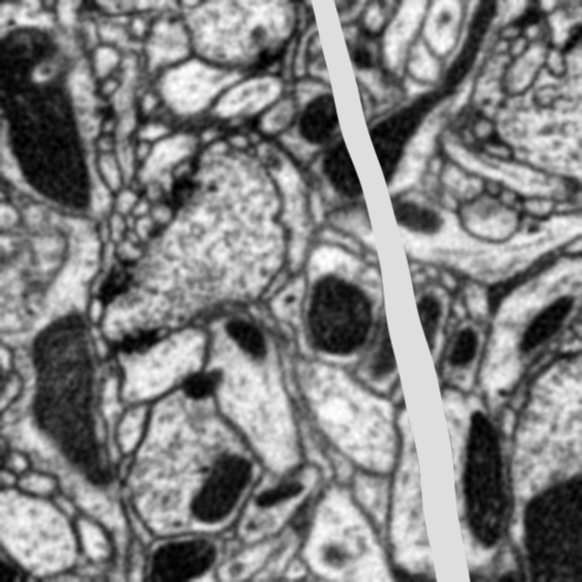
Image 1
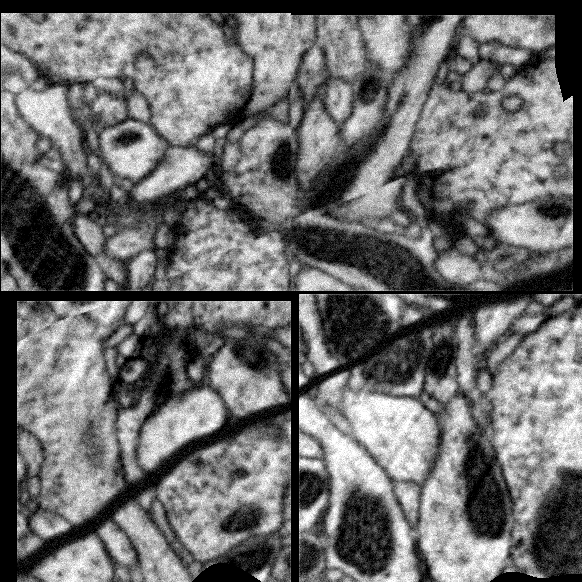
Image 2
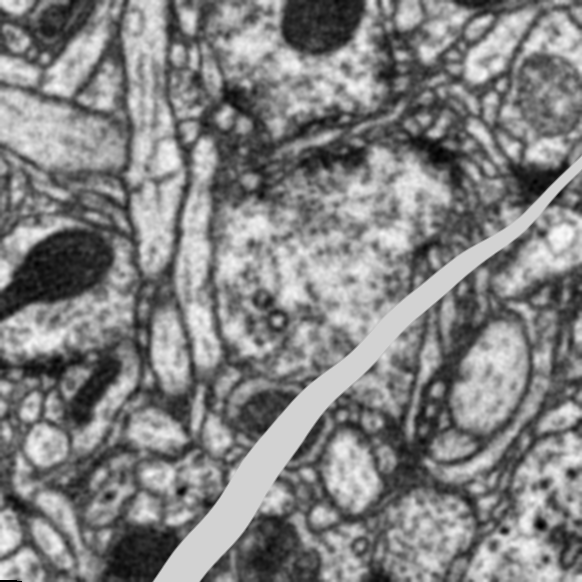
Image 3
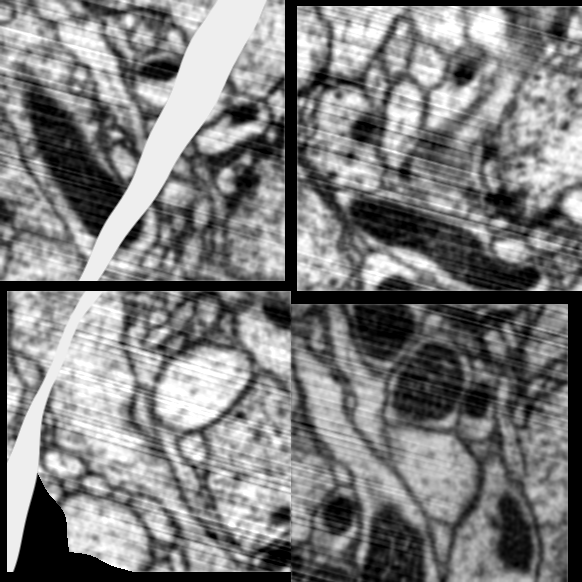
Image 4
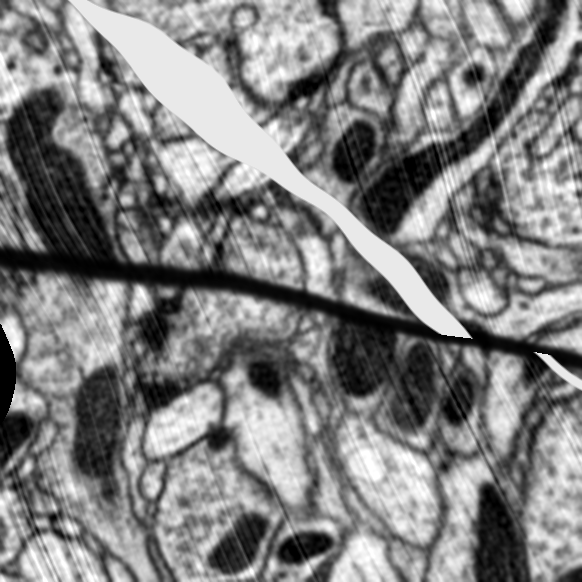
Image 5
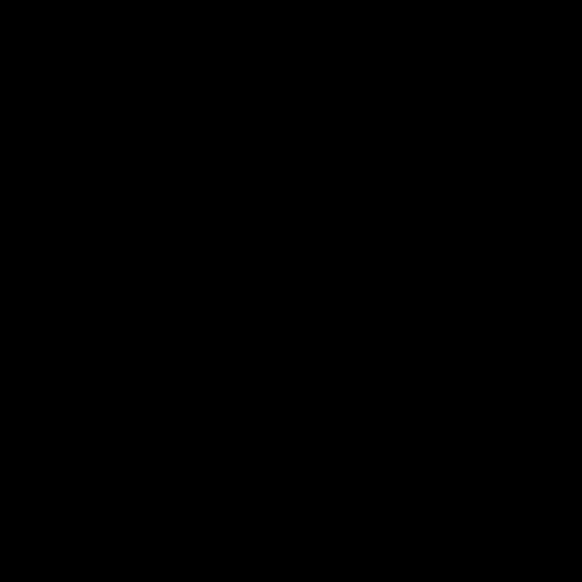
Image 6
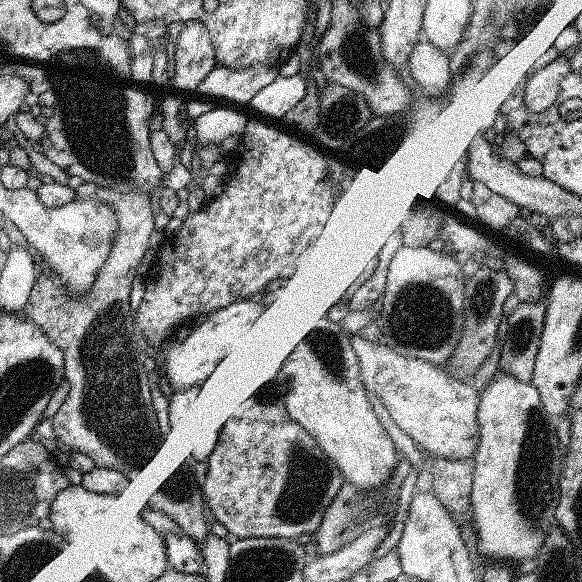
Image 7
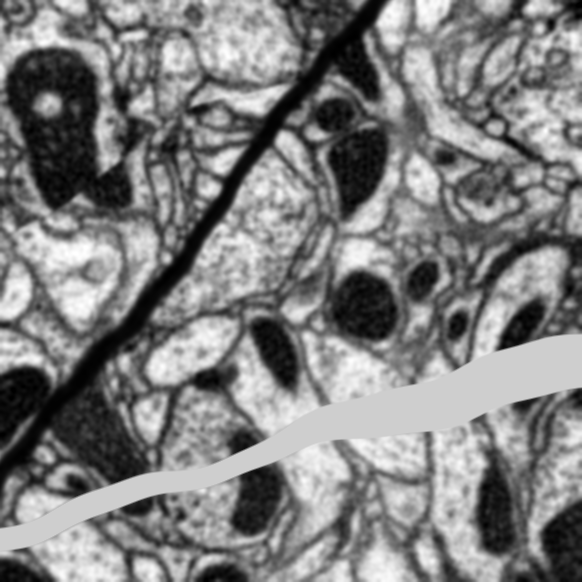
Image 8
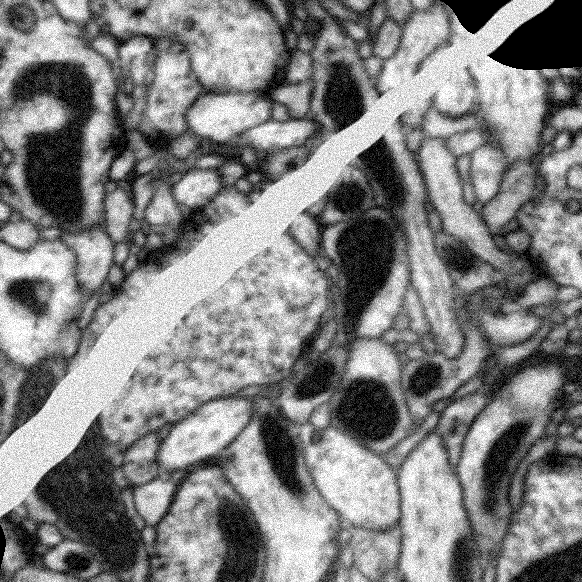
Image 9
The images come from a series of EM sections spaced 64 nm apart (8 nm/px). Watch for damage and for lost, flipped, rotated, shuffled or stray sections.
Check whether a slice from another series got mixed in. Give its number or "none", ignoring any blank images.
3

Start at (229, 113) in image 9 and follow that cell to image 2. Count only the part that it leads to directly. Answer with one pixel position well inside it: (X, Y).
(132, 149)

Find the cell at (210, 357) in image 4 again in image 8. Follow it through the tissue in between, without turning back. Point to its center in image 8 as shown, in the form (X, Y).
(196, 348)

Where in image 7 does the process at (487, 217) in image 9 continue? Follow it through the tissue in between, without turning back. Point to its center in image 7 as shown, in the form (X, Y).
(542, 91)

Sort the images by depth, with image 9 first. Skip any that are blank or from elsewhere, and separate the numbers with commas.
9, 8, 7, 1, 5, 2, 4

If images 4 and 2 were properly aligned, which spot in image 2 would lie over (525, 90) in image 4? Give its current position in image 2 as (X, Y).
(424, 112)

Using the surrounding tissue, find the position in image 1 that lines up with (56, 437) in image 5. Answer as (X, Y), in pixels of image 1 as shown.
(21, 387)

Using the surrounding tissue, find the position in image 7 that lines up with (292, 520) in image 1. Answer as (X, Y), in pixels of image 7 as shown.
(380, 521)

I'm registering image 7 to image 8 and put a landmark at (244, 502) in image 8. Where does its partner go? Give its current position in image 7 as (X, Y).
(288, 490)

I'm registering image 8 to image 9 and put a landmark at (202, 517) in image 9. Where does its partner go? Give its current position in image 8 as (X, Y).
(206, 437)

